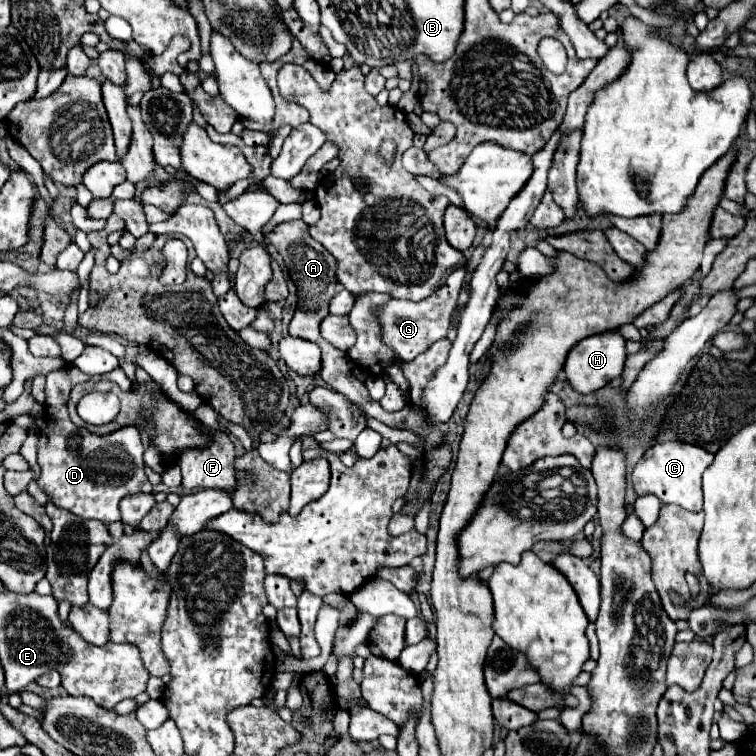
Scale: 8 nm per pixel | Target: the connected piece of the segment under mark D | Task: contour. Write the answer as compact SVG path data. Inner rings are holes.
M67 364L65 368L57 372L47 374L47 386L45 386L45 422L47 428L41 432L39 446L37 446L37 464L41 468L41 476L37 478L37 484L41 490L47 492L49 500L63 510L69 510L81 518L93 518L101 522L115 522L121 520L119 516L119 500L129 494L139 494L139 492L151 492L153 486L147 480L143 472L143 446L139 440L139 430L135 426L123 426L111 434L97 436L91 434L85 428L79 428L71 422L67 404L71 388L81 382L81 370Z

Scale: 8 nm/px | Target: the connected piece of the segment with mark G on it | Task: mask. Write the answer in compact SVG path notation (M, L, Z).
M459 266L459 268L453 270L453 274L449 274L447 282L443 286L439 286L425 300L419 300L419 302L391 300L389 304L385 304L385 308L381 310L383 338L385 338L385 342L389 342L393 346L393 350L397 350L397 354L403 360L413 360L417 354L425 352L437 340L447 338L449 318L451 318L451 314L453 314L453 310L457 306L457 298L459 298L461 284L463 284L465 276L467 276L467 268Z

